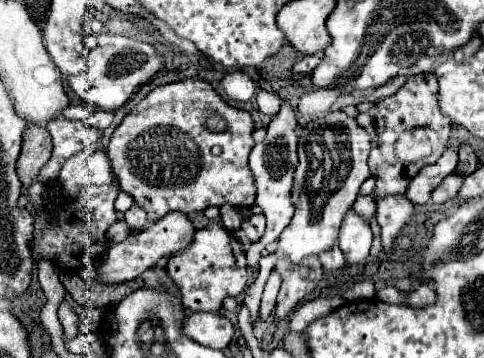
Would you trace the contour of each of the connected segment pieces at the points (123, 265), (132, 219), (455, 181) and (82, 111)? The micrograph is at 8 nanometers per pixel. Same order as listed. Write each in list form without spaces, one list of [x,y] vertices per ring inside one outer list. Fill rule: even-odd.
[[[181,211],[169,213],[163,219],[155,221],[153,225],[145,227],[143,231],[131,233],[125,241],[111,245],[103,257],[101,267],[99,267],[99,275],[103,275],[101,281],[123,283],[129,279],[137,279],[145,269],[153,267],[161,257],[171,257],[171,255],[187,249],[193,241],[193,235],[195,235],[195,227],[193,227],[193,221],[189,219],[189,215],[185,215]]]
[[[133,205],[133,207],[125,213],[125,223],[129,225],[129,229],[143,229],[143,227],[147,225],[147,213],[145,213],[141,207]]]
[[[457,173],[447,175],[447,177],[441,181],[441,185],[433,189],[431,201],[433,201],[435,205],[443,205],[445,201],[455,199],[455,197],[457,197],[457,191],[459,191],[459,187],[461,187],[461,183],[463,183],[463,177],[459,177]]]
[[[71,105],[71,107],[67,107],[67,111],[63,111],[63,117],[75,119],[75,121],[85,121],[91,111],[93,111],[91,105]]]

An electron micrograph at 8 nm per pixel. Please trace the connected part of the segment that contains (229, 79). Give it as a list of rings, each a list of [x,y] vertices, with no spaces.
[[[229,71],[221,79],[223,91],[235,101],[251,101],[255,95],[255,81],[245,71]]]

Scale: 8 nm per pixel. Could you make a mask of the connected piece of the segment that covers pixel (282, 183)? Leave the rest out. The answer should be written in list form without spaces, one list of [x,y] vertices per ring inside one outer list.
[[[281,101],[281,109],[271,117],[267,125],[267,137],[263,139],[263,143],[255,145],[249,155],[249,169],[255,177],[255,187],[257,187],[255,205],[261,207],[263,215],[267,217],[267,229],[261,237],[261,247],[275,241],[293,217],[291,191],[293,191],[295,167],[299,163],[299,157],[297,157],[299,133],[297,131],[299,131],[299,121],[297,121],[295,109],[291,107],[289,101]]]

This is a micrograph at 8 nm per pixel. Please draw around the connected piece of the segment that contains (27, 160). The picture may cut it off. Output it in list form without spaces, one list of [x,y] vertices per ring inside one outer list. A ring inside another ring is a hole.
[[[41,127],[25,129],[23,149],[17,161],[17,175],[25,189],[37,181],[37,175],[41,167],[45,167],[45,163],[49,161],[51,151],[53,151],[53,143],[47,129],[41,129]]]

